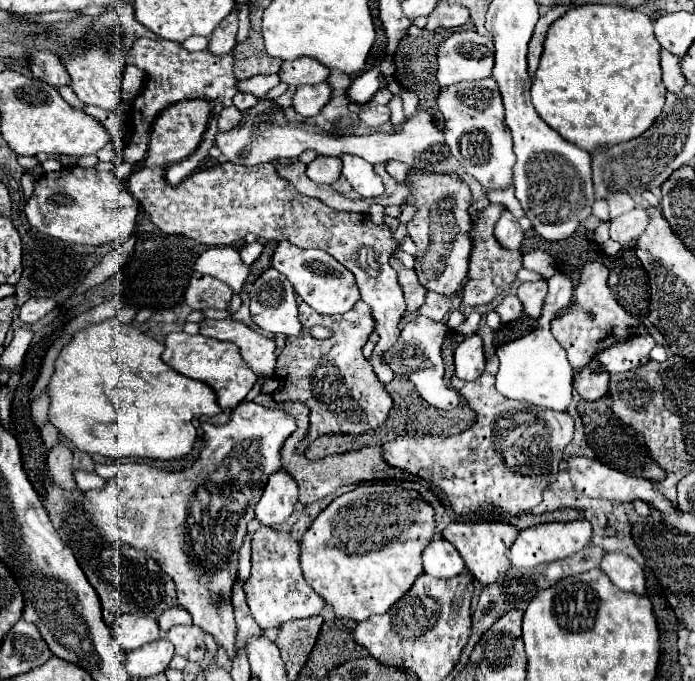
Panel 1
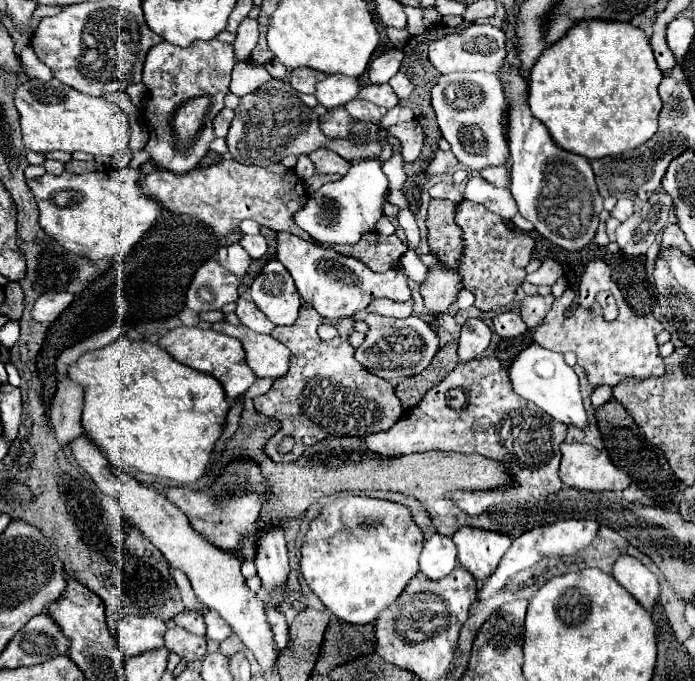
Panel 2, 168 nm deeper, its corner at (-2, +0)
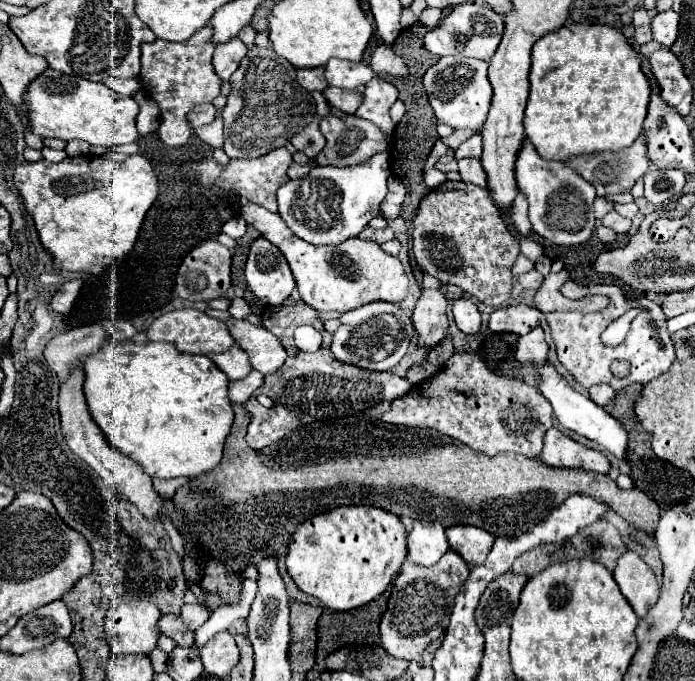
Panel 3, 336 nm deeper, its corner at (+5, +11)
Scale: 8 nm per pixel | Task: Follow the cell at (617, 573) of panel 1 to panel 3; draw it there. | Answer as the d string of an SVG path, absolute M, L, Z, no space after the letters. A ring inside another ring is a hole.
M626 551L614 569L614 579L622 591L622 595L628 599L632 609L636 611L638 619L642 619L648 609L658 601L660 585L652 569L634 553Z

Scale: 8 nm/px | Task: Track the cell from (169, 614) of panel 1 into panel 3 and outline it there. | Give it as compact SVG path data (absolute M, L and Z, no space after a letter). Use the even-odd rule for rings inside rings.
M196 603L196 605L184 605L180 617L182 617L182 621L186 623L188 629L196 631L200 625L204 625L208 621L210 613L206 611L206 607L202 607L200 603Z

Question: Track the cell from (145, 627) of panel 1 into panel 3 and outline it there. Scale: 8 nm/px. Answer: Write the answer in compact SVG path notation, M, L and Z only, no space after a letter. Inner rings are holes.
M148 601L120 603L106 615L106 639L112 655L150 655L160 639L160 609Z

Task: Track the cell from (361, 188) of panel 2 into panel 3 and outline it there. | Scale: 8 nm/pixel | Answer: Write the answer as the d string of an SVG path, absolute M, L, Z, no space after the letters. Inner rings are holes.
M378 153L370 161L356 167L312 167L312 171L300 179L290 179L284 183L278 193L278 215L286 221L286 225L304 241L312 245L340 245L350 237L356 237L372 217L378 217L380 203L386 195L386 179L390 175L390 155Z

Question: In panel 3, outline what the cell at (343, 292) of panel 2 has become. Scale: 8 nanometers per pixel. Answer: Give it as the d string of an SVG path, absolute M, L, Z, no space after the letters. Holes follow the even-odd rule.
M248 203L242 207L242 219L260 231L270 243L274 243L284 257L296 277L296 287L306 305L316 311L338 311L346 313L360 305L368 305L372 301L388 301L400 303L408 291L408 277L398 257L392 257L380 249L380 245L352 237L336 247L314 247L300 237L296 237L288 225L280 219L278 213L270 213L256 203Z

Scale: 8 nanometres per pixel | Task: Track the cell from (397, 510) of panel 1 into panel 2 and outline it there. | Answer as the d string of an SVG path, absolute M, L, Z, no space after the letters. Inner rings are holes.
M343 496L323 506L313 518L301 546L301 576L337 618L349 624L369 624L399 598L409 580L419 572L423 542L423 532L405 504L369 496Z

